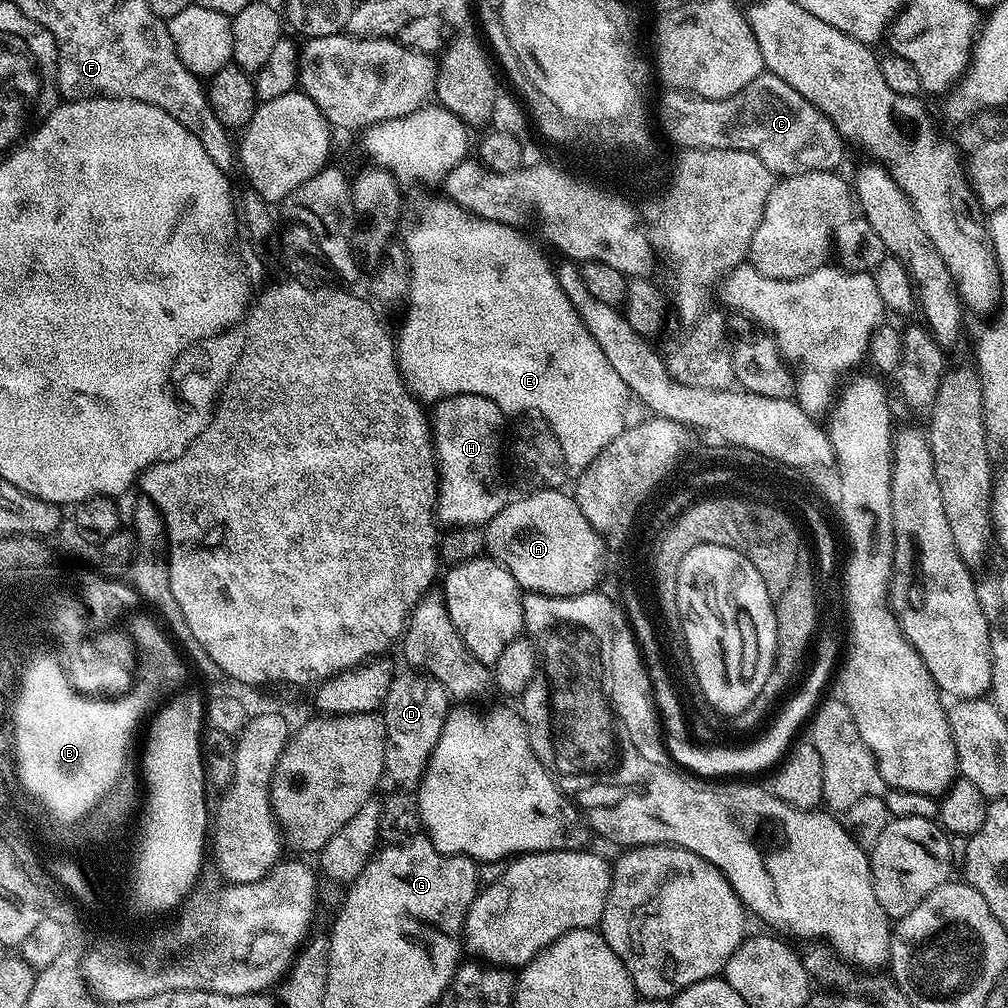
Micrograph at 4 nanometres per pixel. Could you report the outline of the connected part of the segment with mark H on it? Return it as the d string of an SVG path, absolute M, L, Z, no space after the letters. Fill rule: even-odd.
M448 396L444 400L435 401L433 412L430 412L430 427L432 429L432 447L436 450L436 467L438 469L438 491L436 493L436 515L439 523L453 528L470 528L473 526L483 526L494 518L494 514L498 514L498 510L502 510L504 505L510 499L508 488L504 485L504 472L500 469L500 435L504 432L504 420L506 413L498 407L494 402L490 402L490 398L479 396Z

